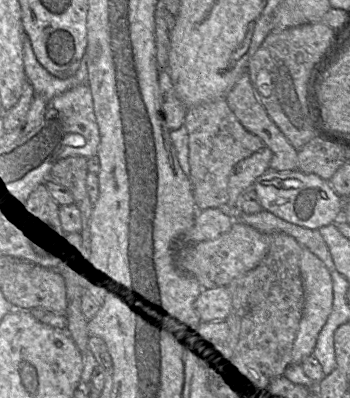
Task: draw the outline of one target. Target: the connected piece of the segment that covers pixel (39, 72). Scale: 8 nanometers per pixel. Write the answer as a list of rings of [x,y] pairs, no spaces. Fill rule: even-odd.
[[[23,32],[23,62],[27,80],[35,94],[47,102],[79,85],[87,84],[87,62],[85,61],[86,52],[77,73],[68,79],[59,79],[51,75],[38,62],[31,41]]]

